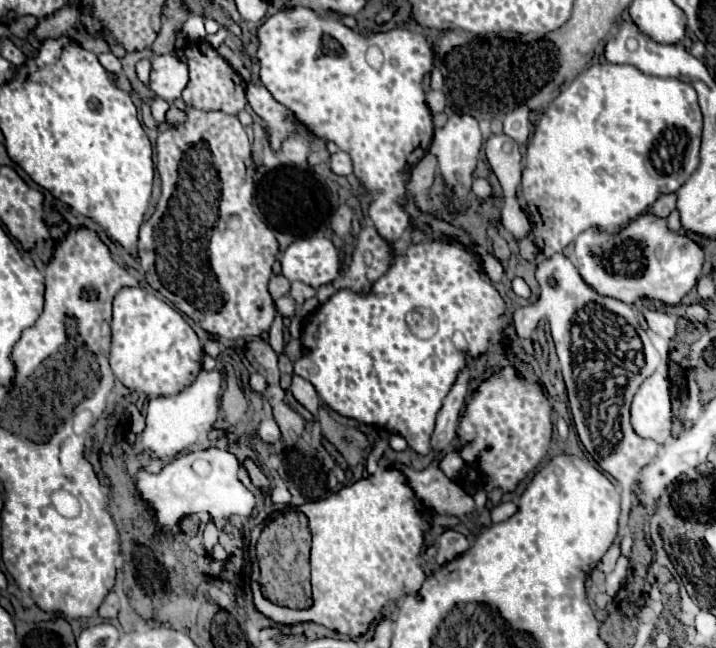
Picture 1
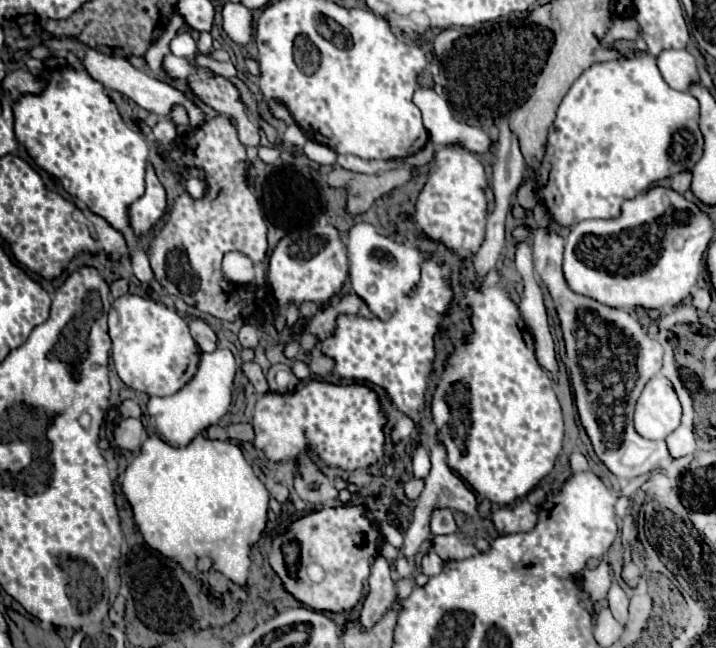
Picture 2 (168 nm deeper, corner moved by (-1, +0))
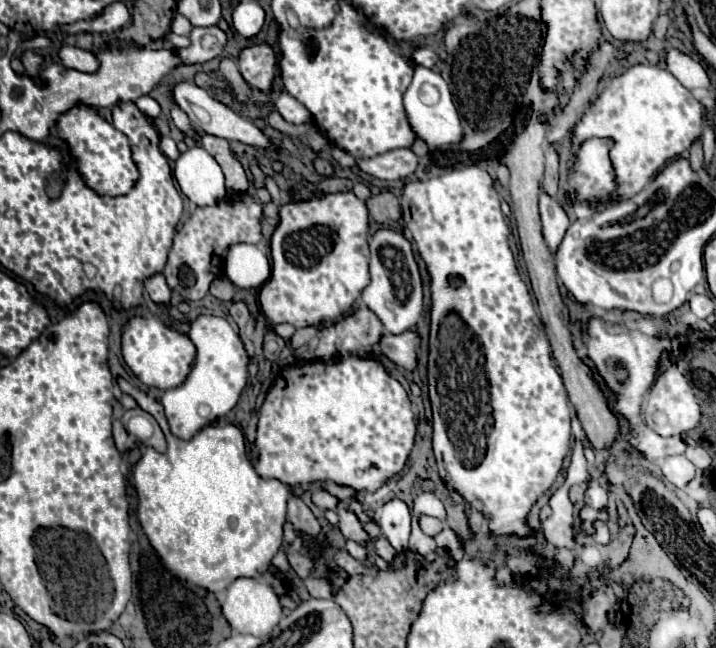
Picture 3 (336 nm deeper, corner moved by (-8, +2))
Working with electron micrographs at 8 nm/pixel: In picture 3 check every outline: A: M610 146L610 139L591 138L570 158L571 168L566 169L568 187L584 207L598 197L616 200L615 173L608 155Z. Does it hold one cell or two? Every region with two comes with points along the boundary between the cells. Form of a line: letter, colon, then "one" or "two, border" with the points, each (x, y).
A: one

